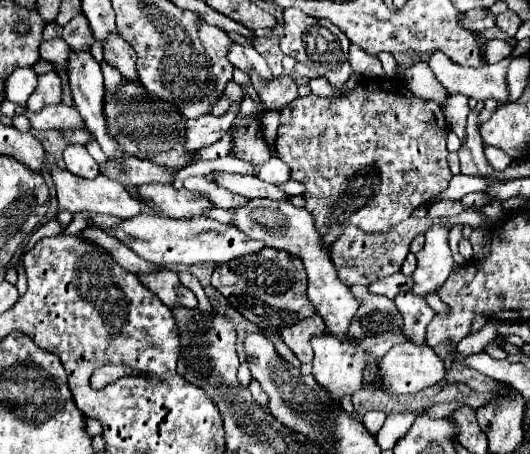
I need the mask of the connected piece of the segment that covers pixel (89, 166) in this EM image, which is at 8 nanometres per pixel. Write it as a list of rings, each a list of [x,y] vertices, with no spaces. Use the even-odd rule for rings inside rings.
[[[70,144],[64,150],[64,162],[66,162],[66,168],[80,178],[92,180],[100,174],[100,166],[96,164],[96,160],[88,154],[88,150],[82,144]]]

